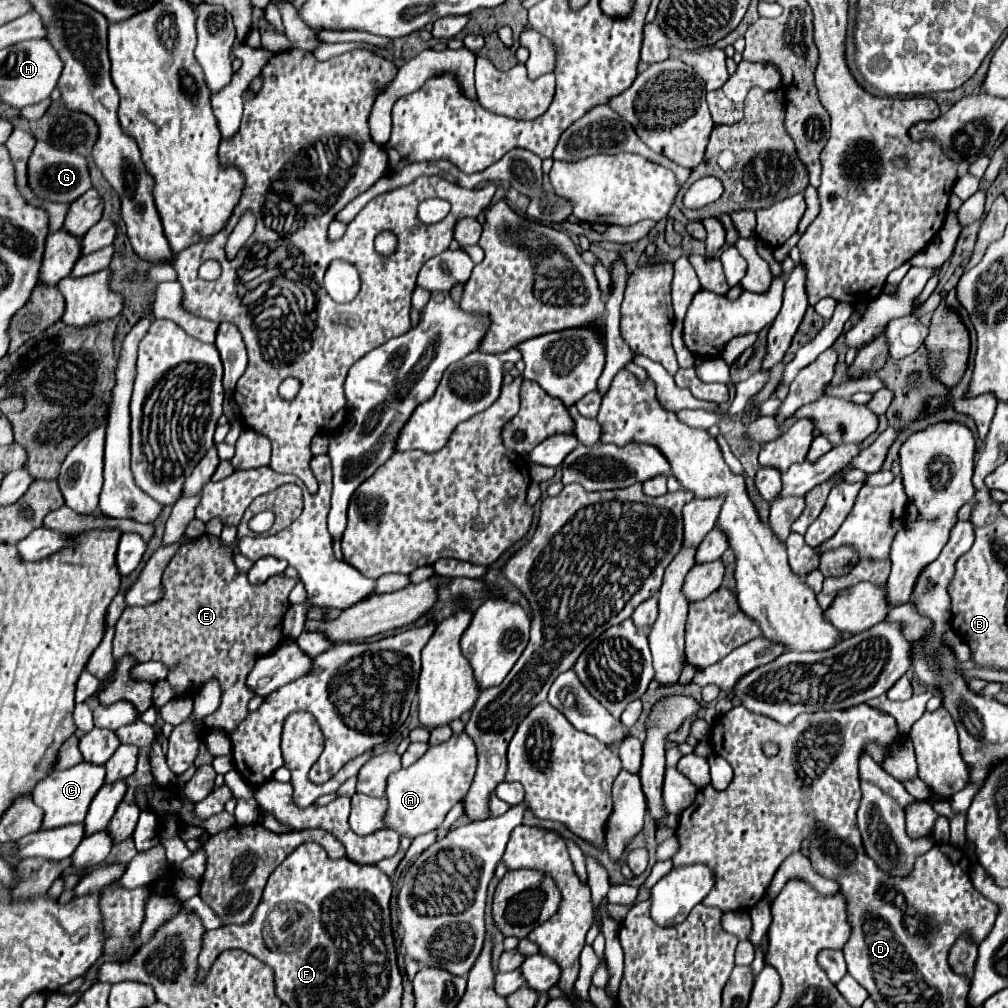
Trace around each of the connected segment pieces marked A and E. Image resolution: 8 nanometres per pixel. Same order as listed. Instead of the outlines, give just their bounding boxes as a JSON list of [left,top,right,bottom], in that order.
[[386,732,476,838],[114,484,302,732]]

